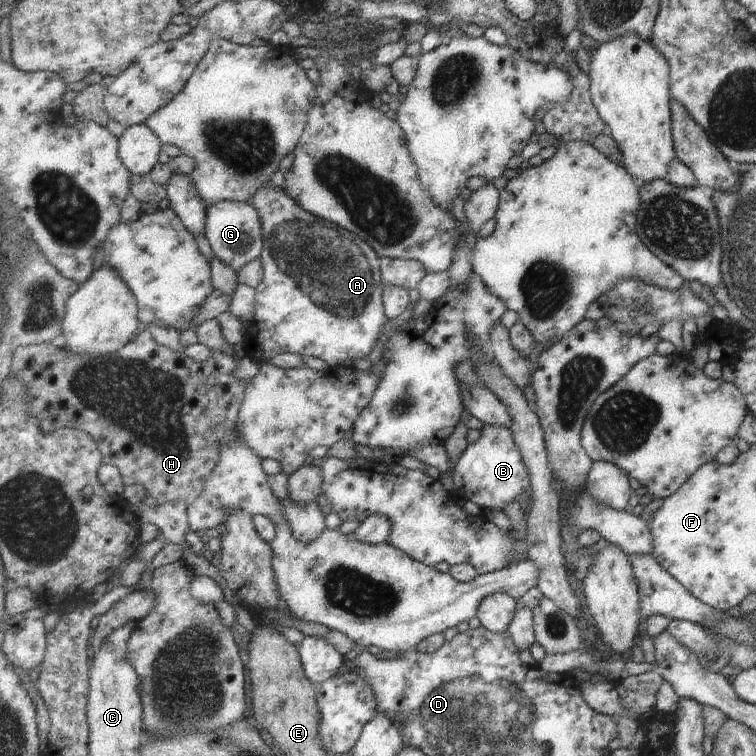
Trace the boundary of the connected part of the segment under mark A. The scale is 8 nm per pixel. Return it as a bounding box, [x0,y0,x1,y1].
[244,183,388,367]

